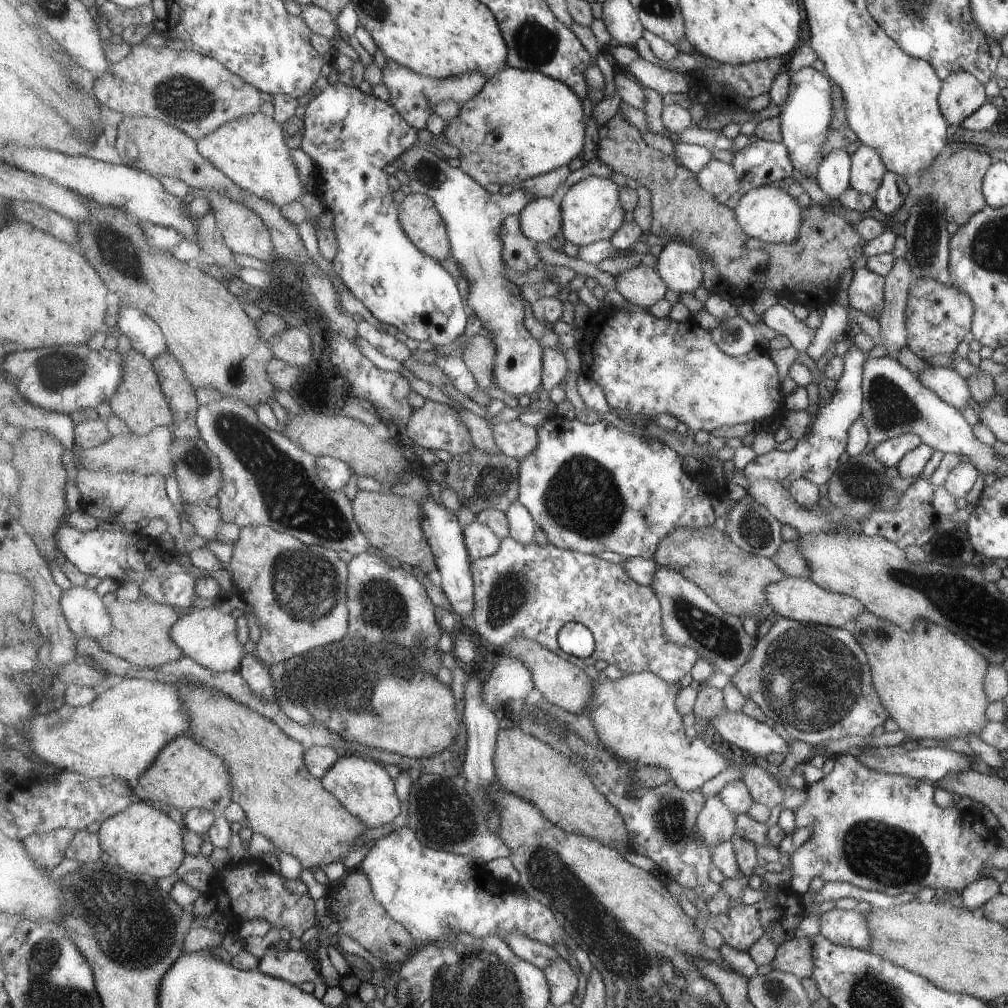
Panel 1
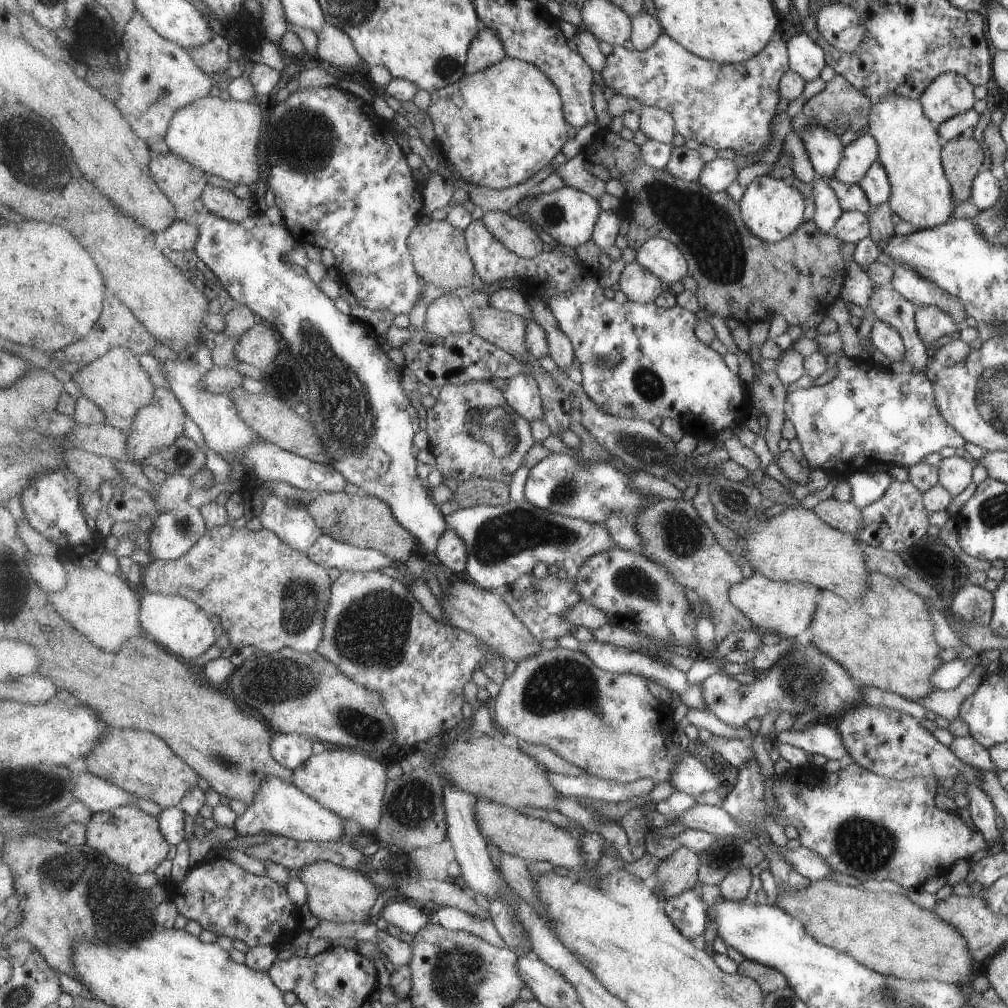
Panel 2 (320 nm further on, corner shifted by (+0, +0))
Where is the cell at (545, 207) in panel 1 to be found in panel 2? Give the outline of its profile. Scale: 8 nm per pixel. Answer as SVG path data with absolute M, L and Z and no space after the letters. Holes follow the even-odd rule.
M486 211L482 219L490 231L519 256L530 259L543 252L541 236L527 222L505 211Z

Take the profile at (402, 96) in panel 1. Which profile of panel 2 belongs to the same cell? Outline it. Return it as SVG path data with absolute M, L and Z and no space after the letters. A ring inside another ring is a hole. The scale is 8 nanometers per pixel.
M485 27L480 30L468 52L466 74L485 70L488 66L503 60L507 51L496 30Z

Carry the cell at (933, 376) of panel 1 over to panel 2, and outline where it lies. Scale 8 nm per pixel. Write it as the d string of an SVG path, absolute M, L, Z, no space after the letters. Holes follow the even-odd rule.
M873 320L871 330L868 334L868 342L882 352L891 362L901 362L907 372L924 372L921 369L913 371L912 367L902 360L904 357L904 346L899 333L891 328L886 322Z

